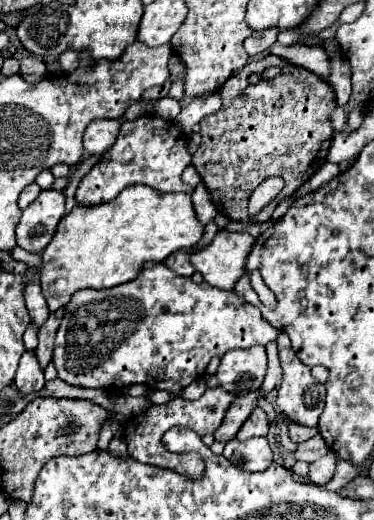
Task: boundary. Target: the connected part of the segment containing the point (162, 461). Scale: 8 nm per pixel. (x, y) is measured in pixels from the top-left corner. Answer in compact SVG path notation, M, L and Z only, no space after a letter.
M218 386L218 388L208 388L198 400L172 398L166 404L150 406L144 414L133 416L123 423L127 425L124 436L127 442L128 454L132 458L136 458L138 462L142 462L142 464L168 468L168 470L180 472L182 476L200 480L200 476L204 474L204 460L198 454L172 454L172 452L168 452L162 446L162 434L168 432L172 426L186 426L186 428L194 430L198 436L212 434L220 426L220 422L222 422L222 418L224 418L224 414L226 414L226 410L228 410L232 400L234 400L234 394L228 394L226 390L222 390Z

